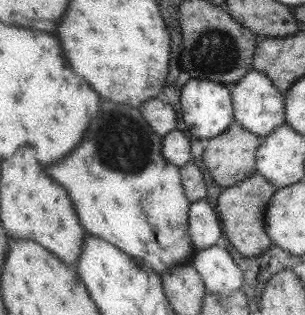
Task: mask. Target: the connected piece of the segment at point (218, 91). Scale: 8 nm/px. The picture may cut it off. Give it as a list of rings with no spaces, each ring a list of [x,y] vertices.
[[[191,79],[179,99],[185,131],[198,140],[210,140],[234,122],[230,88],[223,84]]]

